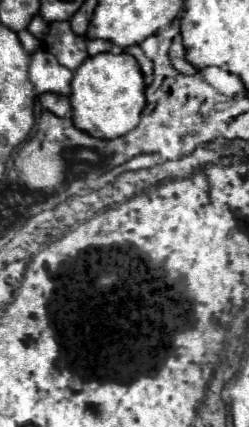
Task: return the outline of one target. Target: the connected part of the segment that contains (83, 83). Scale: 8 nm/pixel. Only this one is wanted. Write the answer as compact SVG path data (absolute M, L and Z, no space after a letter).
M96 54L84 60L72 78L72 120L74 126L94 138L118 138L128 134L138 122L146 104L144 76L130 54Z

